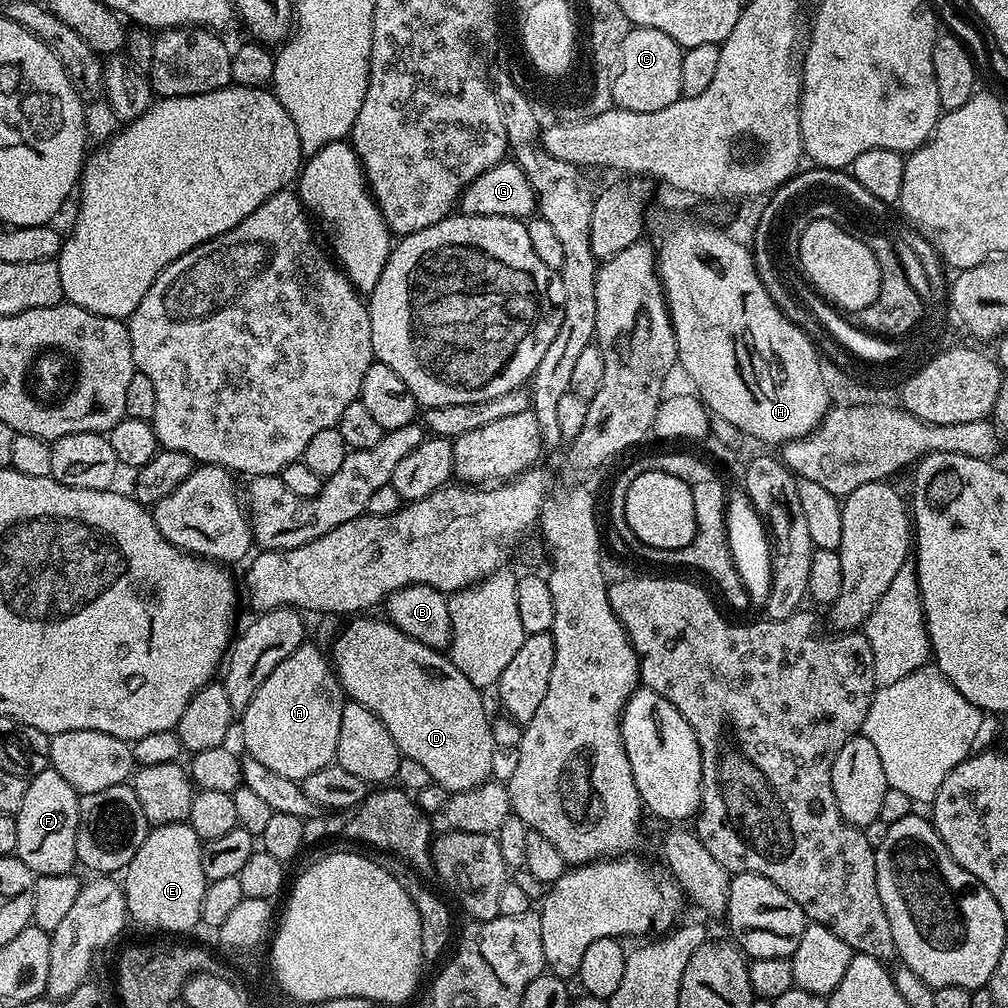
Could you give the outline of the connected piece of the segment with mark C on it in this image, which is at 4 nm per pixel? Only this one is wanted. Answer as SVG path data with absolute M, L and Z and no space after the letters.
M632 26L622 45L622 66L614 82L613 102L617 108L653 112L670 106L682 95L682 58L680 45L662 30Z

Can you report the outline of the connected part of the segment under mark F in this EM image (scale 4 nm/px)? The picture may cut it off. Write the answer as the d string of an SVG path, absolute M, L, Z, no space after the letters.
M49 766L45 772L40 772L28 780L28 789L22 798L22 806L14 813L18 826L18 846L15 855L19 856L28 869L36 876L49 876L50 874L66 874L77 867L76 839L78 838L78 806L80 796Z

